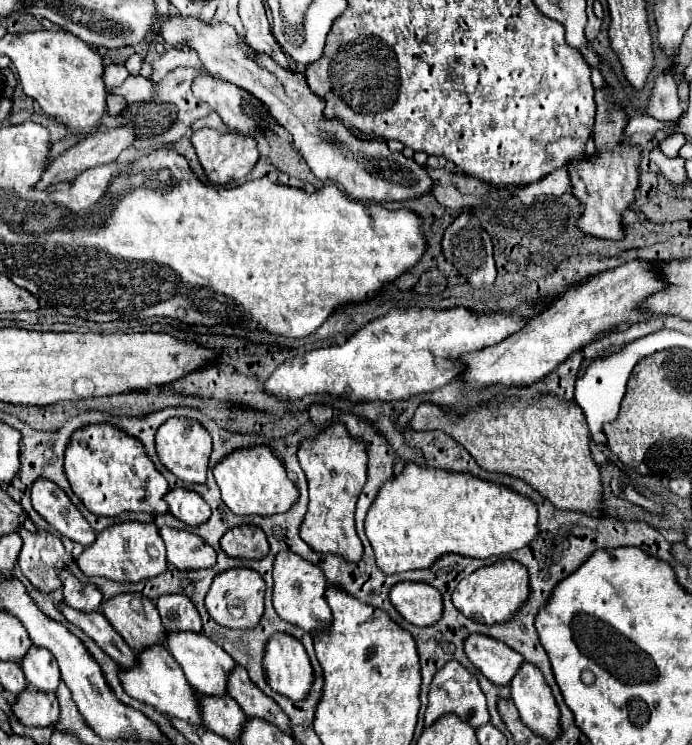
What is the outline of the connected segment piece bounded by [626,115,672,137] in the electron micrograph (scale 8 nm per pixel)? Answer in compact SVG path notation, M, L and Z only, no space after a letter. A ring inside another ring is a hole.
M636 115L634 119L630 119L628 127L626 127L626 135L634 135L638 131L648 131L648 133L656 133L656 131L668 131L672 127L672 123L662 123L662 121L656 121L652 117L646 117L646 115Z

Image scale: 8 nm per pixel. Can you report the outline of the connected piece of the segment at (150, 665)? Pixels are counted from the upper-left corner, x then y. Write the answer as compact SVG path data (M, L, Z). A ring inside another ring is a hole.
M152 645L152 647L142 649L142 653L136 653L136 665L130 669L120 667L118 677L122 679L122 687L130 697L134 697L142 703L148 703L154 709L158 709L160 713L166 713L170 717L178 717L182 721L202 725L196 693L188 685L182 669L178 667L178 663L174 661L174 657L170 655L170 651L166 647Z

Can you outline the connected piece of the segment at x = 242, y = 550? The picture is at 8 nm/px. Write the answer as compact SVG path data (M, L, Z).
M256 525L232 527L220 539L220 545L226 555L240 557L240 559L262 559L268 553L266 535Z

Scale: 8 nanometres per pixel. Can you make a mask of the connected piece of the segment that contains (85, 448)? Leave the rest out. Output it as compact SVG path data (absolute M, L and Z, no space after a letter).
M88 423L72 433L64 453L64 471L72 491L94 515L114 517L124 511L168 511L164 501L168 481L154 467L142 443L110 423Z

